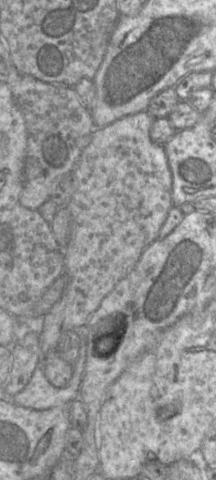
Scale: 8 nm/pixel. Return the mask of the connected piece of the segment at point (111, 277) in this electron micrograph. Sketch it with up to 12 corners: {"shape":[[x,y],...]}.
{"shape":[[147,110],[92,134],[42,357],[158,240],[172,173]]}

